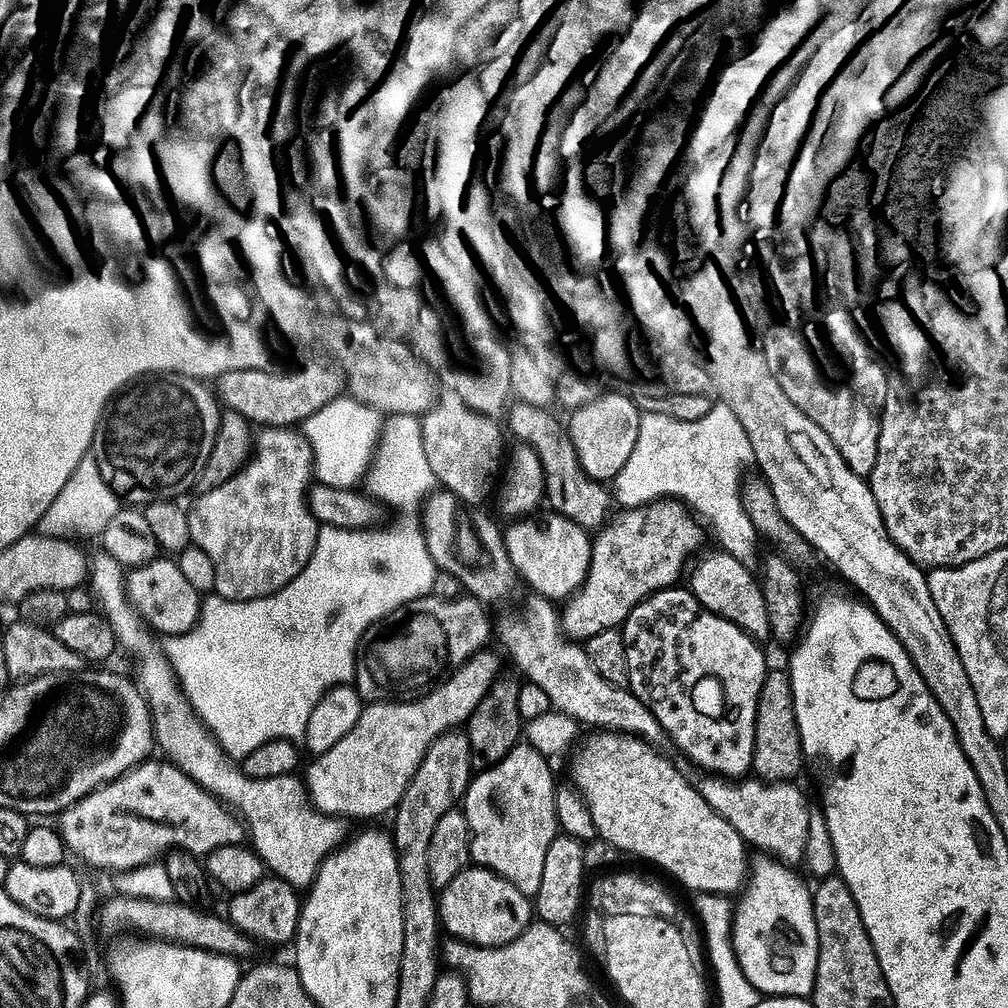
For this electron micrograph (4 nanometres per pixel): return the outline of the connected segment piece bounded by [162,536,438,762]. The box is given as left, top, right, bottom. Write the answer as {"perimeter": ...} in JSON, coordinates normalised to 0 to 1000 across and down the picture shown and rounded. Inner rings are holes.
{"perimeter":[[[325,532],[321,540],[313,540],[308,558],[279,587],[259,595],[222,595],[213,589],[201,596],[198,617],[184,631],[172,631],[161,646],[179,674],[184,690],[206,725],[217,734],[231,755],[241,756],[258,734],[297,735],[306,723],[312,700],[328,683],[340,683],[353,674],[353,656],[361,630],[369,620],[382,615],[389,607],[421,591],[430,590],[435,572],[433,560],[424,552],[369,552],[361,540],[353,540],[353,548],[341,544],[341,552],[357,556],[353,567],[337,567],[329,560],[337,560],[337,552],[325,552]],[[325,603],[329,603],[329,619],[325,619]]]}

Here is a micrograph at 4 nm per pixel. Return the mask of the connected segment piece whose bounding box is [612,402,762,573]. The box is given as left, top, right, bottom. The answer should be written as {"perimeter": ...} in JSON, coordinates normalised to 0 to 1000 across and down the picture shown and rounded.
{"perimeter":[[[709,400],[704,411],[688,419],[677,419],[655,409],[642,408],[636,415],[629,448],[607,478],[611,483],[609,494],[621,506],[656,495],[674,496],[701,518],[717,547],[732,554],[740,565],[749,568],[756,556],[750,550],[752,529],[743,514],[738,493],[738,470],[749,460],[750,451],[743,432],[720,400]]]}

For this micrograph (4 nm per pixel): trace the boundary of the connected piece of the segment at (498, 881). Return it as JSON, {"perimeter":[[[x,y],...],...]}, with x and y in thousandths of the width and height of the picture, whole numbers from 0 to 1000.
{"perimeter":[[[466,859],[436,886],[437,916],[445,930],[473,940],[497,940],[530,916],[530,897],[502,871],[484,861]]]}

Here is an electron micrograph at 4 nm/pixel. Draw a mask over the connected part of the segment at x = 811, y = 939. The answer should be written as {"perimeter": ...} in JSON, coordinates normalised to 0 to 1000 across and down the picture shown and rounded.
{"perimeter":[[[754,847],[745,854],[744,868],[740,880],[733,886],[734,898],[730,901],[730,914],[725,914],[724,928],[726,940],[742,973],[750,979],[751,984],[762,990],[789,988],[802,990],[810,981],[812,970],[812,915],[808,907],[808,885],[798,878],[793,864],[773,853]]]}

